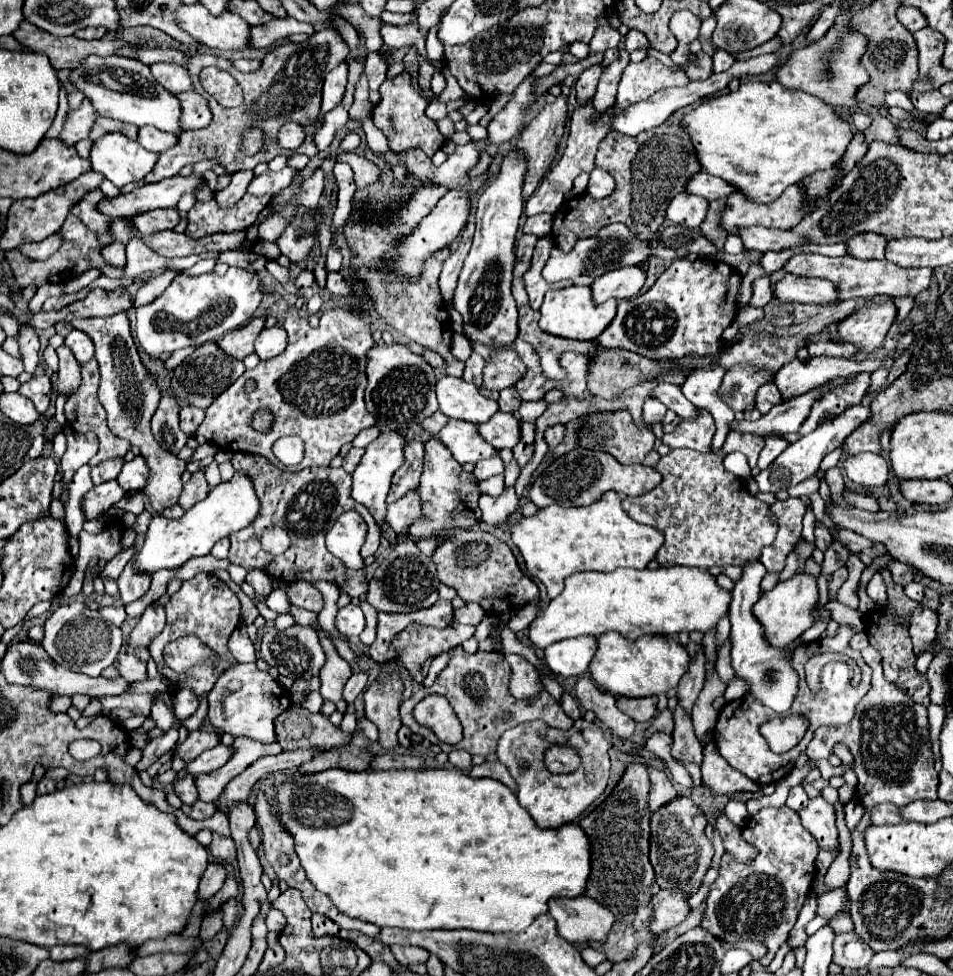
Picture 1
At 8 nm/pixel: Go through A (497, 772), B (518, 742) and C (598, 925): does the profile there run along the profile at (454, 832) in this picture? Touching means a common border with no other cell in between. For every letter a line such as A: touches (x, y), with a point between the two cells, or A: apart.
A: touches (492, 778)
B: touches (534, 820)
C: touches (561, 896)

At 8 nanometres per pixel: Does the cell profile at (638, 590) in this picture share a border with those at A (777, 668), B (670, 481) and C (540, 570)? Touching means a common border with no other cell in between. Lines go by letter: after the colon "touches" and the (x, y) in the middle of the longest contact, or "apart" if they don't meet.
A: touches (729, 602)
B: touches (685, 565)
C: touches (596, 570)

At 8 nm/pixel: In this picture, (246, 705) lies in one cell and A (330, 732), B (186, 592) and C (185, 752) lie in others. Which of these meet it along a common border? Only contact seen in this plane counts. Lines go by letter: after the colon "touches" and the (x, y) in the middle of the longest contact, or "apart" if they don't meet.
A: touches (276, 719)
B: touches (218, 677)
C: touches (215, 729)

